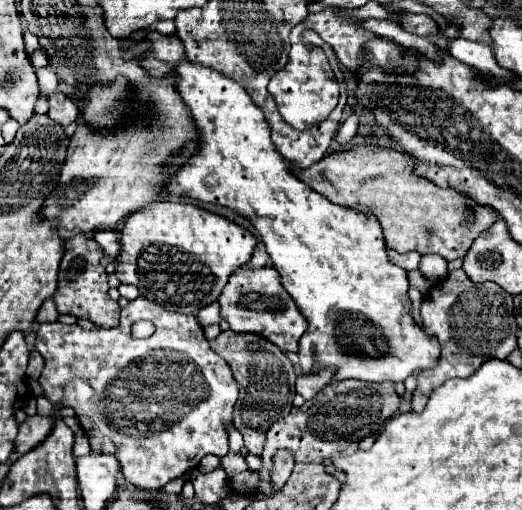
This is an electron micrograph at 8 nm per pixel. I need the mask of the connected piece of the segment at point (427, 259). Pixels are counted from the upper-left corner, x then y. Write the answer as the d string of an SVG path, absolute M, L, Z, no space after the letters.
M422 255L422 261L420 261L420 273L428 279L428 281L432 281L432 283L436 283L436 281L440 281L442 277L446 277L448 275L448 269L446 269L446 261L442 259L442 257L438 257L438 255Z

